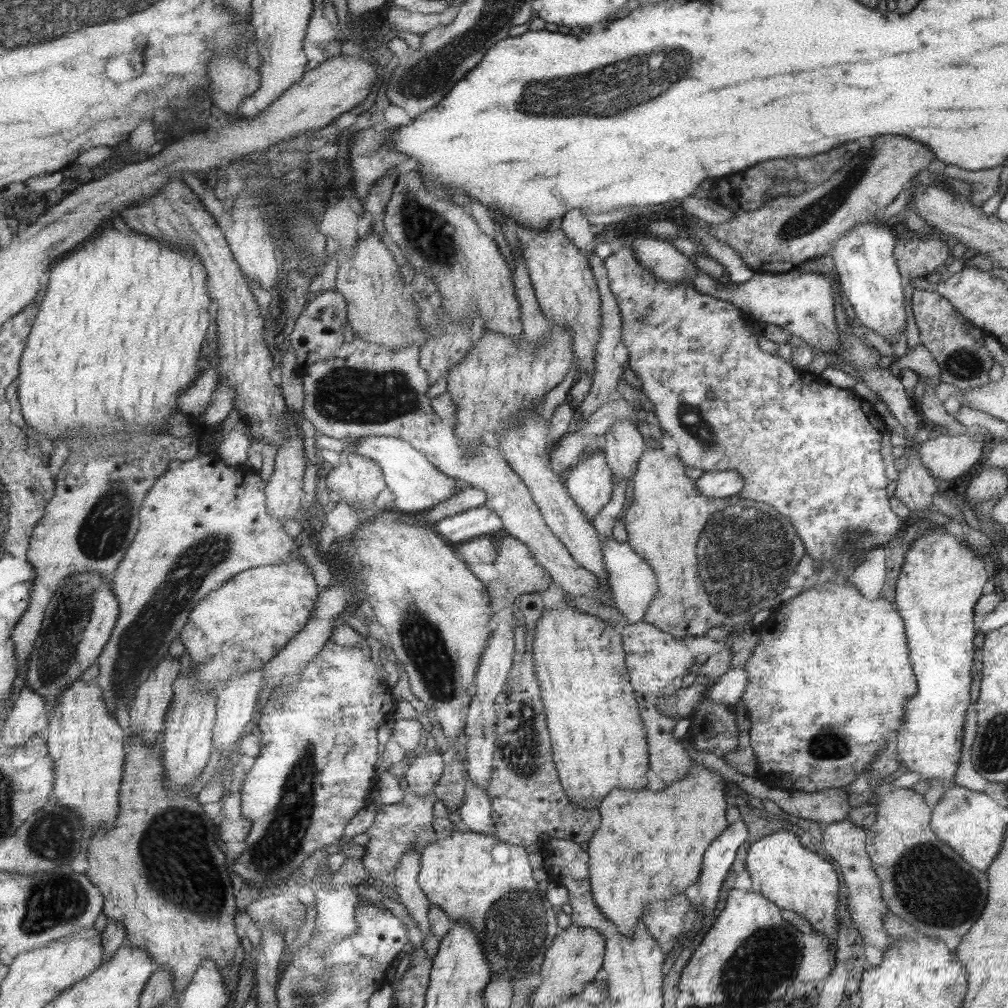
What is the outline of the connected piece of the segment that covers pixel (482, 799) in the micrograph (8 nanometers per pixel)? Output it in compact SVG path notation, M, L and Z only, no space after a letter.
M467 782L466 798L463 798L463 804L458 810L464 830L494 835L491 810L490 797L487 796L486 791L471 782Z

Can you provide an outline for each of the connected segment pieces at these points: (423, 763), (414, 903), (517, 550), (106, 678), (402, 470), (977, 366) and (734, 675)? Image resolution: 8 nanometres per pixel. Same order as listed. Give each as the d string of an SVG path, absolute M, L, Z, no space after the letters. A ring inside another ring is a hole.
M436 749L435 752L421 752L414 757L403 776L407 781L407 788L417 796L432 793L443 772L445 757L441 756Z
M409 849L399 858L399 864L395 870L395 894L397 894L401 904L405 906L408 914L412 916L418 927L422 938L429 930L429 920L427 920L427 897L421 891L416 878L419 872L420 852L417 849Z
M495 536L498 546L497 555L493 559L493 566L497 572L496 583L487 585L487 592L491 592L491 608L495 611L502 608L510 608L511 604L518 601L525 593L538 593L545 590L551 584L551 578L544 568L537 564L537 560L531 556L529 548L509 536Z
M207 452L204 455L199 455L197 458L191 458L191 460L174 460L169 464L163 474L155 480L155 484L146 492L146 498L142 502L142 508L138 512L138 532L134 536L134 540L131 543L131 548L127 552L127 556L121 560L117 574L111 577L111 587L119 599L119 620L115 624L115 630L106 644L103 654L98 658L97 666L99 668L99 674L96 678L96 682L101 686L103 690L103 699L107 701L110 714L117 716L116 708L121 704L127 705L131 702L131 698L134 693L137 692L138 687L147 679L147 676L151 674L151 671L155 670L159 661L163 657L167 657L167 648L171 644L177 635L182 634L183 627L186 626L187 619L190 616L191 610L194 610L199 600L205 598L211 591L222 586L229 579L234 578L239 572L247 571L250 568L267 565L277 565L279 563L287 563L287 561L299 561L299 563L305 564L303 556L300 555L300 546L305 542L305 539L291 539L290 535L286 532L282 526L282 522L272 517L269 510L266 508L266 495L265 495L266 483L255 473L252 469L246 465L226 465L222 463L222 460L214 454L214 452Z
M359 436L345 451L355 451L361 456L373 459L382 474L391 494L394 496L395 508L404 514L413 514L429 510L435 504L442 503L457 490L457 480L451 479L436 469L434 465L425 460L425 456L415 449L408 441L391 436Z
M925 289L911 292L911 310L914 322L919 329L920 344L931 353L939 368L941 381L952 384L959 391L989 383L987 372L991 368L991 354L983 345L983 331L977 328L954 305L939 296L939 293Z
M729 668L706 692L704 698L712 704L731 704L732 707L740 700L745 689L746 674L744 668Z

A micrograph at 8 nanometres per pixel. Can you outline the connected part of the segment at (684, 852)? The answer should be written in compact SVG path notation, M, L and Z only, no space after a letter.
M693 763L691 770L687 771L687 775L683 779L677 780L675 784L669 783L659 792L649 792L647 788L637 791L615 789L599 803L598 812L601 814L601 824L587 844L587 852L591 852L591 892L595 892L595 904L599 904L599 908L603 908L603 916L610 920L620 933L629 936L635 931L635 927L638 926L639 922L642 922L643 914L646 914L646 910L643 908L646 908L647 902L667 900L667 898L673 897L675 892L683 893L686 892L687 888L693 889L702 872L702 858L706 848L719 838L719 835L726 831L728 826L725 822L725 808L727 808L725 806L725 786L727 786L727 782L722 776L717 775L715 771L711 772L710 769L699 765L699 763Z

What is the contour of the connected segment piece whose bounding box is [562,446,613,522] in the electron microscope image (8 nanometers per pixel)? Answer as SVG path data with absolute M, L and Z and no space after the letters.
M601 446L577 463L562 476L571 499L583 511L583 515L593 522L595 515L607 504L613 487L610 465L606 462Z

